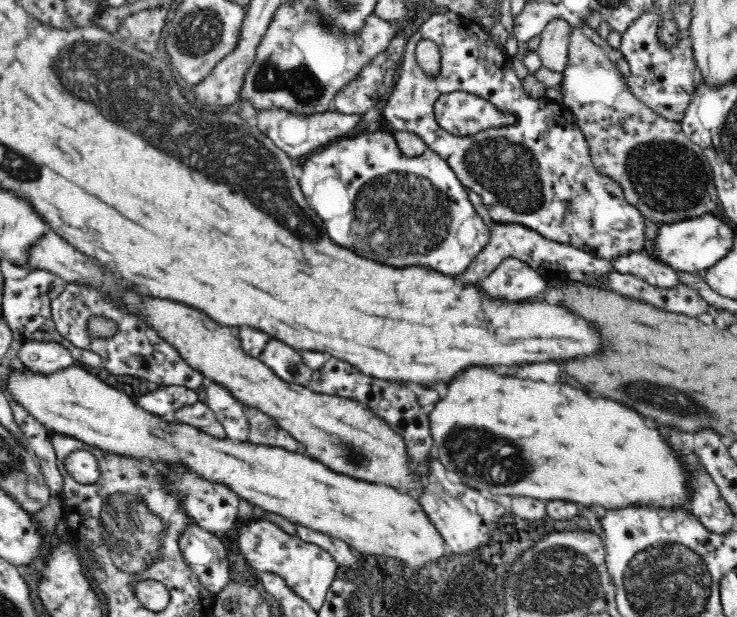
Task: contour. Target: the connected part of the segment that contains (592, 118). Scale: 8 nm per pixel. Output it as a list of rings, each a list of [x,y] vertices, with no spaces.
[[[570,24],[568,39],[570,42],[566,70],[562,72],[560,104],[568,107],[570,113],[574,115],[576,124],[589,144],[596,170],[618,182],[628,204],[637,208],[644,218],[657,225],[693,219],[716,210],[719,197],[713,181],[712,167],[704,151],[684,135],[681,124],[665,120],[640,103],[640,100],[630,92],[627,79],[622,77],[604,49],[592,42],[580,27]]]

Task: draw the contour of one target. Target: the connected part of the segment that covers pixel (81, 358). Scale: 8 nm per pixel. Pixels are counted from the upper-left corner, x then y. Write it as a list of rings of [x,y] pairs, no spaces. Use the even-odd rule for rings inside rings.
[[[44,270],[29,272],[21,280],[6,279],[3,292],[3,318],[12,331],[12,338],[22,345],[27,342],[56,342],[64,345],[64,348],[70,351],[72,359],[78,360],[80,364],[94,368],[102,367],[102,359],[98,354],[76,348],[72,343],[64,340],[55,327],[51,302],[64,290],[67,283],[56,273]]]

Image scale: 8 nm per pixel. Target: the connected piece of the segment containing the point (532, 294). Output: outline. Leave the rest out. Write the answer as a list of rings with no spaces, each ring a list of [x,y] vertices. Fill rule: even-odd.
[[[504,258],[492,272],[478,282],[478,285],[492,298],[502,300],[542,300],[548,290],[544,280],[534,266],[519,258]]]

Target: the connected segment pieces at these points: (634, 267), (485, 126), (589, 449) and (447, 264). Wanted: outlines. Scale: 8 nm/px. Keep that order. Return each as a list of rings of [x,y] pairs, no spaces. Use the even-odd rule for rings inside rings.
[[[645,250],[620,254],[614,260],[610,260],[610,263],[614,270],[622,274],[631,274],[656,288],[674,289],[680,284],[678,274],[672,267],[660,262]]]
[[[458,91],[440,96],[434,105],[437,124],[450,136],[476,136],[476,132],[506,130],[515,125],[512,115],[498,110],[490,101],[467,92]]]
[[[468,368],[464,374],[460,374],[450,386],[448,396],[436,404],[434,412],[429,414],[432,436],[435,442],[431,450],[433,456],[438,457],[446,470],[458,473],[462,482],[469,487],[482,491],[489,496],[520,496],[538,500],[562,500],[576,503],[580,507],[602,507],[604,510],[623,509],[626,507],[648,507],[652,509],[680,509],[691,510],[691,478],[693,472],[685,466],[685,462],[673,450],[666,433],[660,432],[660,427],[646,426],[646,420],[632,408],[618,404],[618,401],[604,400],[604,398],[590,398],[578,388],[572,388],[568,384],[546,384],[546,382],[534,382],[534,380],[520,380],[520,378],[502,378],[496,376],[492,368]]]
[[[385,123],[378,132],[355,131],[352,135],[345,136],[339,140],[331,142],[327,146],[313,152],[308,157],[302,159],[300,163],[302,175],[298,178],[301,192],[312,210],[325,222],[330,238],[346,248],[356,250],[364,258],[378,260],[388,266],[430,266],[434,270],[445,274],[446,276],[461,275],[470,263],[479,255],[489,240],[490,229],[482,217],[475,211],[473,203],[468,197],[469,190],[460,182],[457,174],[451,169],[451,166],[437,152],[426,149],[421,157],[408,158],[399,149],[396,139],[394,139],[393,130],[389,129]]]

